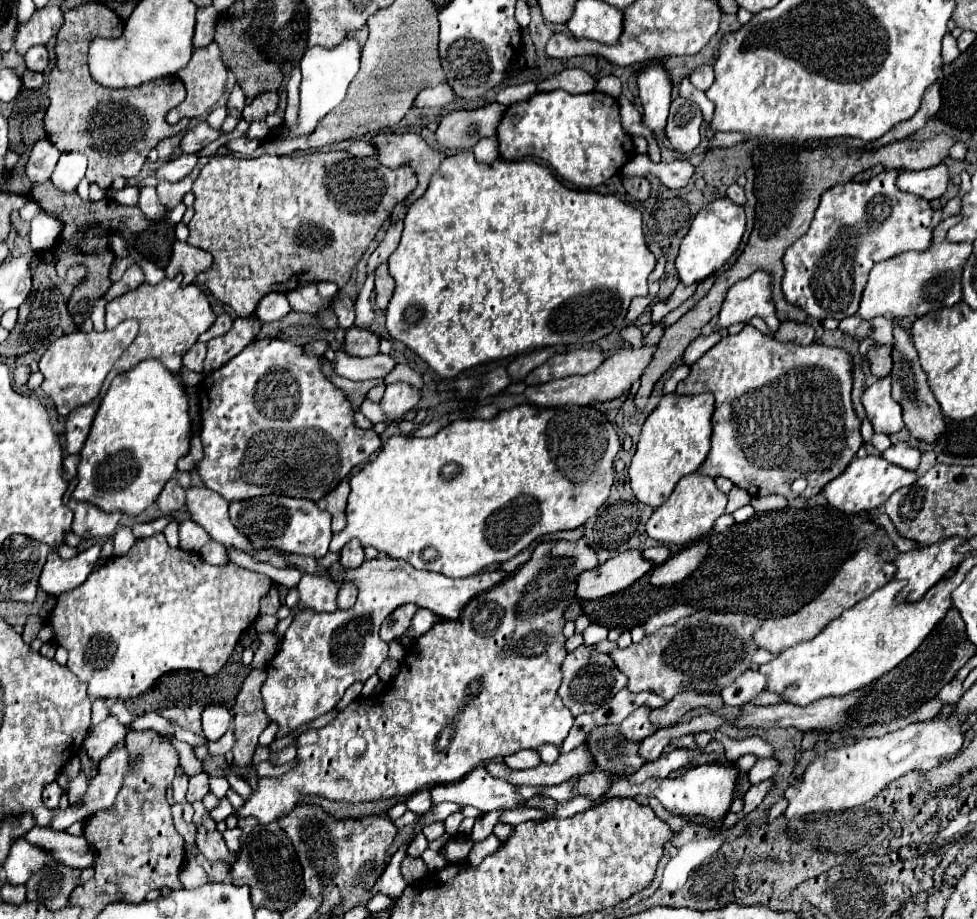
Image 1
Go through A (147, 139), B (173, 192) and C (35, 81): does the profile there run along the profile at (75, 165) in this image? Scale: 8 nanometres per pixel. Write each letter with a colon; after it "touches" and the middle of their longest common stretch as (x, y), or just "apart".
A: touches (80, 153)
B: apart
C: apart

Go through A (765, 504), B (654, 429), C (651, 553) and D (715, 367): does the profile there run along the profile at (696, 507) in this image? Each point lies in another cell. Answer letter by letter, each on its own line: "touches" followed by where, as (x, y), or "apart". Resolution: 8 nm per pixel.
A: apart
B: touches (674, 488)
C: touches (665, 544)
D: touches (706, 474)

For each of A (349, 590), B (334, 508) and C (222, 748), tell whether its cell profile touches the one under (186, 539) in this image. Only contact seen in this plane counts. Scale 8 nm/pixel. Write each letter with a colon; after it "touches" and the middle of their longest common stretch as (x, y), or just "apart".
A: apart
B: apart
C: apart

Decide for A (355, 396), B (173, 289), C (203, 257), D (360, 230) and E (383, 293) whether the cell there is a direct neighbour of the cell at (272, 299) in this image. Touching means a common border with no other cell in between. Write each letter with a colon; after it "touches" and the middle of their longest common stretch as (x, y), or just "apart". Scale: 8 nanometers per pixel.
A: apart
B: apart
C: apart
D: touches (267, 294)
E: apart

